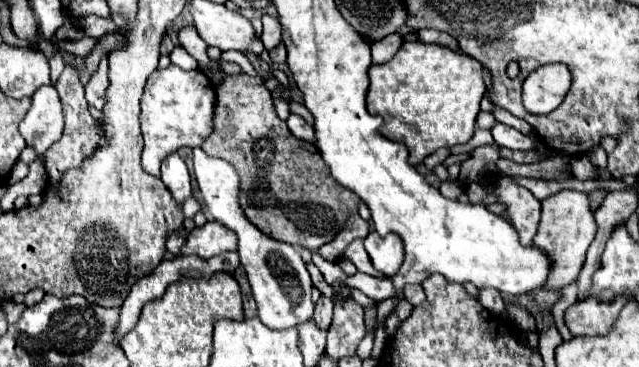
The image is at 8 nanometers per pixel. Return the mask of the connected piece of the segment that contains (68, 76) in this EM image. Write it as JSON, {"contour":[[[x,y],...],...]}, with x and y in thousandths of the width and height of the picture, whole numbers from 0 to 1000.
{"contour":[[[102,180],[95,213],[89,218],[86,229],[95,272],[99,272],[99,300],[102,300],[102,354],[99,354],[99,376],[89,381],[74,414],[74,441],[70,441],[70,458],[74,458],[74,474],[77,474],[77,501],[86,501],[92,490],[92,480],[108,463],[108,458],[121,458],[133,431],[139,431],[149,403],[158,392],[158,365],[155,365],[155,349],[149,338],[149,327],[142,322],[139,300],[136,300],[136,272],[133,272],[133,256],[130,256],[130,234],[124,223],[124,207],[114,185]]]}

